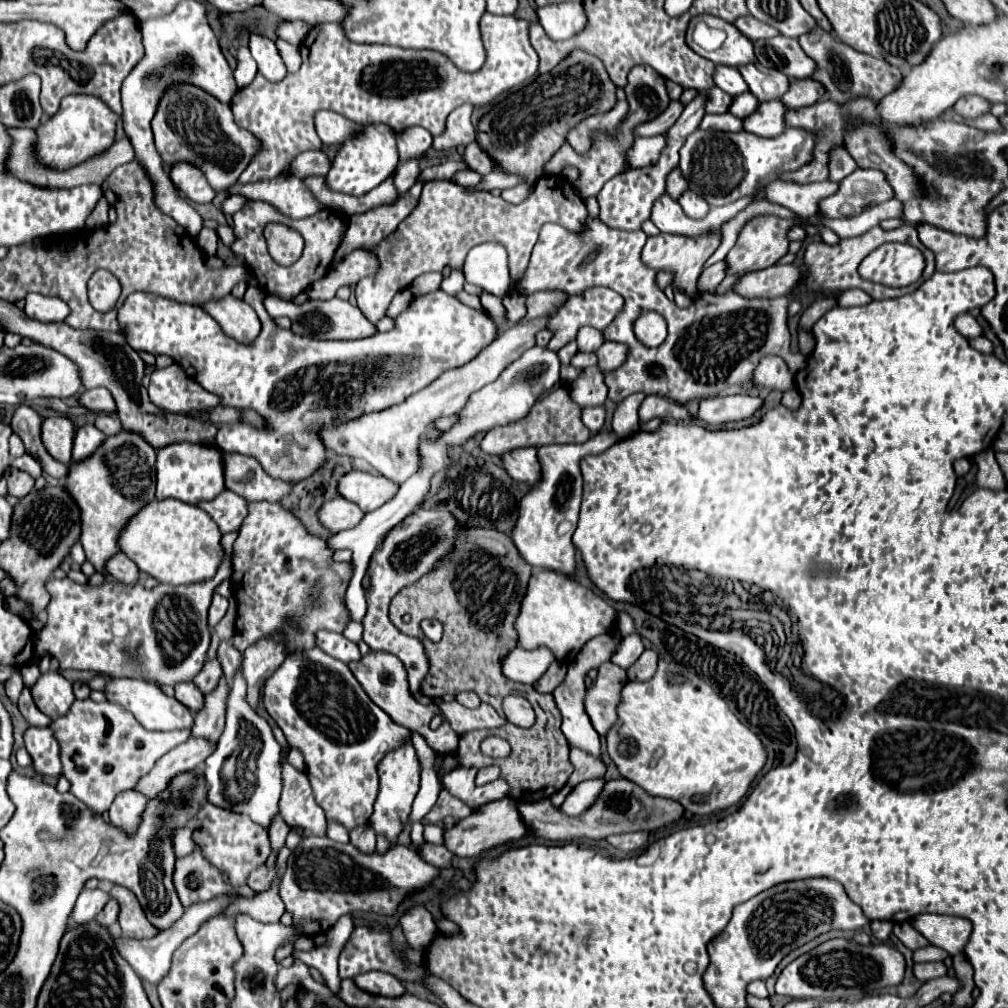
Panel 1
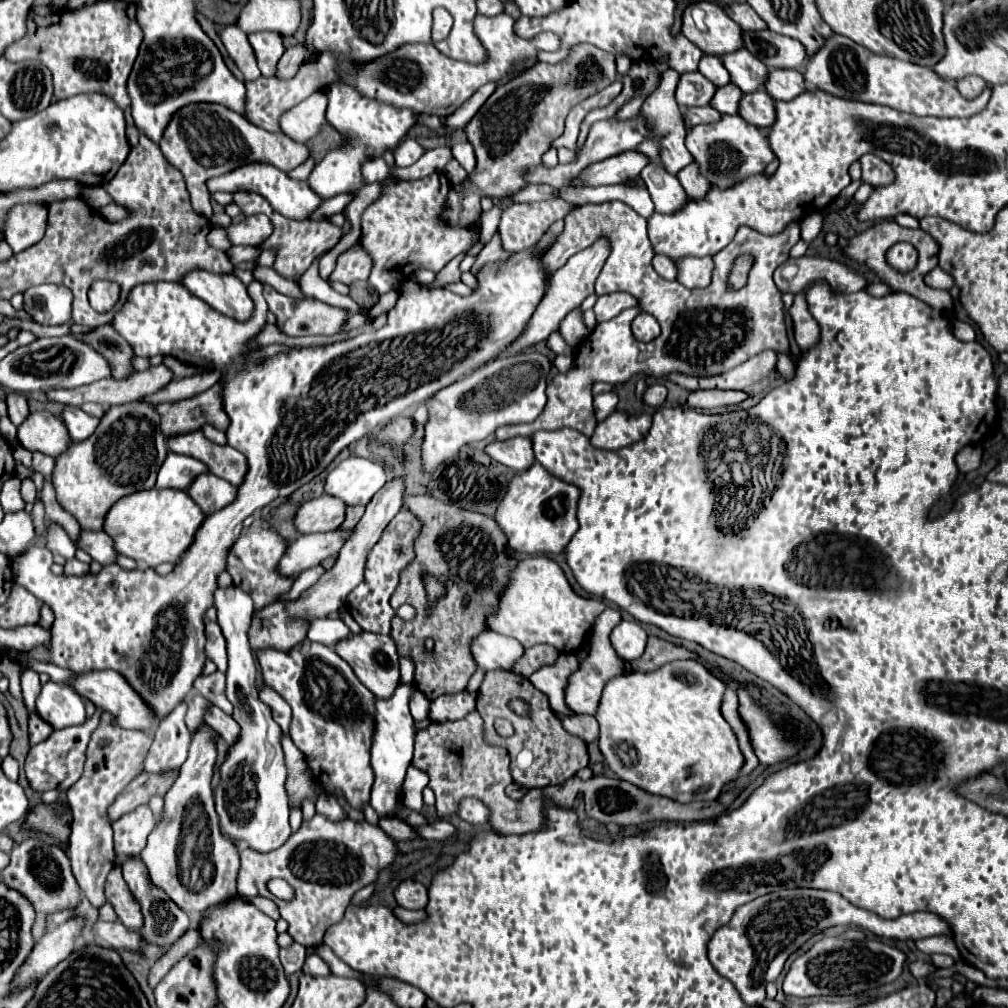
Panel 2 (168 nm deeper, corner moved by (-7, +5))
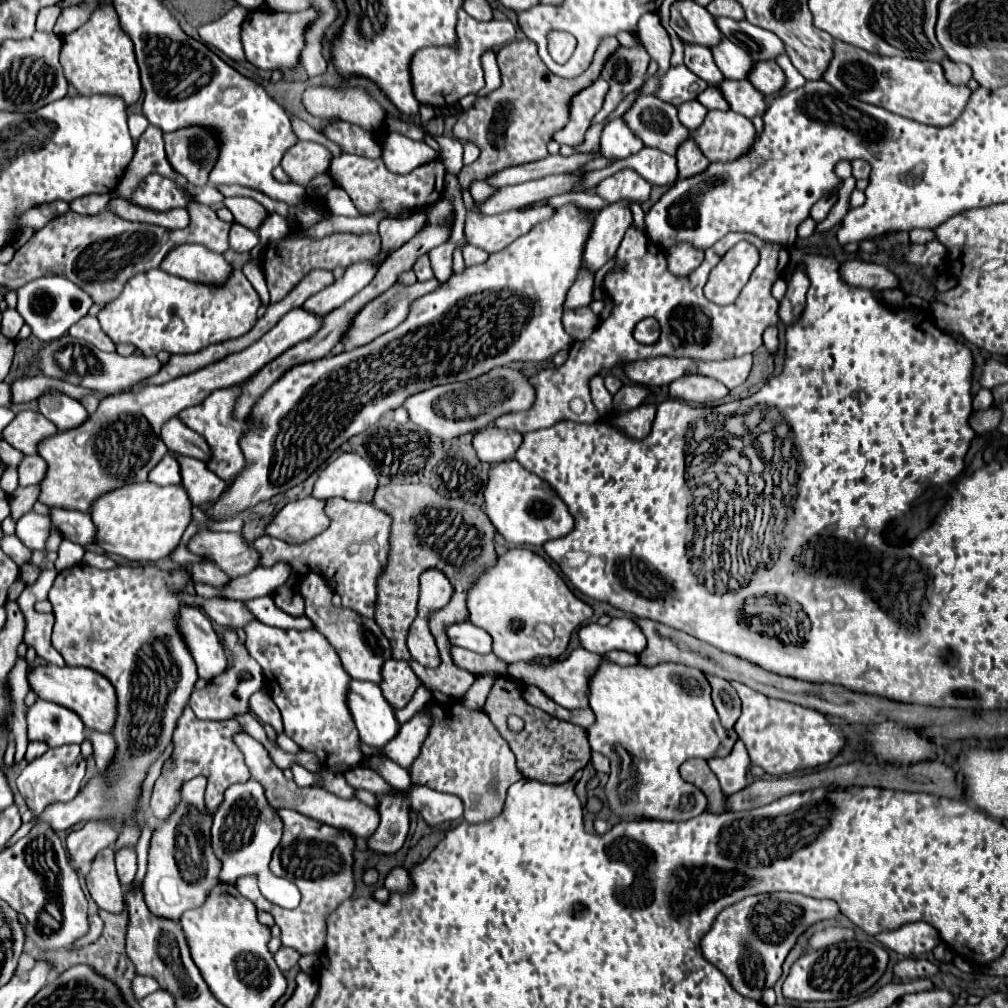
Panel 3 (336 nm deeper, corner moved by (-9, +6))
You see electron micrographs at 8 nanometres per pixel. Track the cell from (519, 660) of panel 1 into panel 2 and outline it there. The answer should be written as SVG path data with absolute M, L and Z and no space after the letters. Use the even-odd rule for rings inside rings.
M488 630L488 632L480 632L472 640L470 652L474 656L474 662L478 664L478 670L470 678L468 690L476 692L484 680L484 672L498 670L498 668L510 670L512 664L522 656L524 650L518 644L518 640Z

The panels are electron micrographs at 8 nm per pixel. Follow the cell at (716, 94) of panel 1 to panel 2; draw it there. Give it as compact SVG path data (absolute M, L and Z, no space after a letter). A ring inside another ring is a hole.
M700 72L682 74L676 86L676 102L680 106L706 106L716 92L716 86Z

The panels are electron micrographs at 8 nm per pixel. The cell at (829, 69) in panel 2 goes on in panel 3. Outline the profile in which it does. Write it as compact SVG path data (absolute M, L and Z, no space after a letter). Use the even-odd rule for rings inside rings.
M834 41L834 57L822 79L846 97L852 93L854 99L876 103L878 107L884 107L902 117L940 127L954 123L966 109L972 95L968 87L952 85L944 77L944 69L940 63L904 57L884 57L868 53L844 41Z

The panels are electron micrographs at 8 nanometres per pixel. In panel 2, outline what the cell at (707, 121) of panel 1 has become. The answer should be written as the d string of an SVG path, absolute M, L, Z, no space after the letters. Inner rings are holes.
M688 106L684 112L684 122L686 122L686 128L692 128L698 124L712 124L720 120L720 116L722 114L712 106Z

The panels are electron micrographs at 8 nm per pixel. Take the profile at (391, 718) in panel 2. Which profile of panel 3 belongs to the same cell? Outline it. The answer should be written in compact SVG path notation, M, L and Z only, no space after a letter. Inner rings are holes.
M352 681L348 707L352 709L352 717L362 743L378 749L378 753L372 757L386 759L382 749L400 733L400 723L396 719L396 709L384 699L380 687L374 683Z

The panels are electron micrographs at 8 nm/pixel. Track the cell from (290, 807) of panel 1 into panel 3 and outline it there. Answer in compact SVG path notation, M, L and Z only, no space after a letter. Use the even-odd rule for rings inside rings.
M258 691L258 693L254 693L254 695L250 697L250 709L254 711L254 715L256 715L260 721L272 725L276 733L282 733L282 731L284 731L280 711L278 711L278 707L274 705L272 697L268 697L264 691Z

